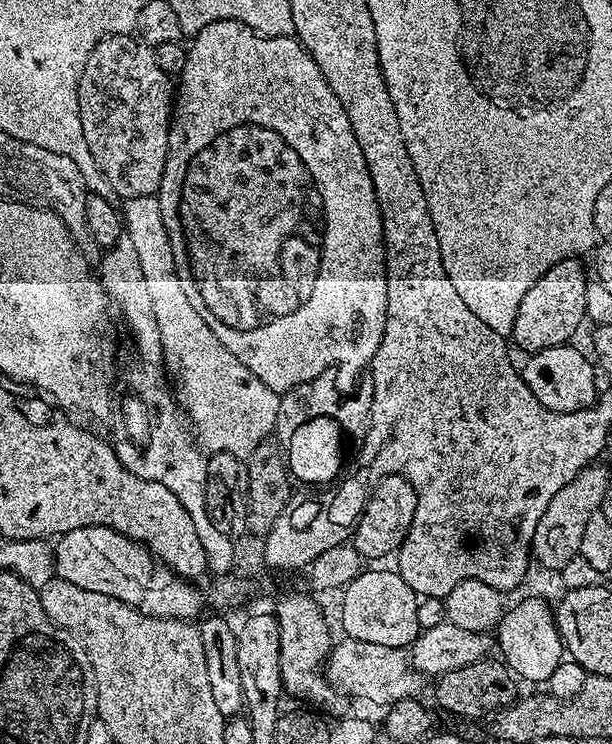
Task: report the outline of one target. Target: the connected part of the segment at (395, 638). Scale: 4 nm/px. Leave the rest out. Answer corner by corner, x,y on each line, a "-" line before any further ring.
365,570
361,572
358,578
354,578
348,583
348,587
343,589
342,596
344,596
344,601
340,604
340,620
344,623
343,635
349,640
375,642
377,646
407,649
421,635
421,601
418,599
414,589
401,578
399,571
371,572
371,570

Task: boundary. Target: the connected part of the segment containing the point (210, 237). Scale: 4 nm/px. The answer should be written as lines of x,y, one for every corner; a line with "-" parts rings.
219,20
206,26
198,35
191,37
184,73
178,78
178,95
174,100
172,129
170,130
168,153
166,154
166,170
162,176
162,186
158,195
162,206
162,220
166,222
166,230
170,234
170,246
174,254
176,270
186,281
188,297
194,310
198,310
198,314
202,314
202,322
206,322
206,326
210,326
210,330
214,330
214,334
218,334
218,340
222,342
222,346
226,346
226,350
230,350
230,354
237,356
267,388
272,389
277,394
283,394
300,384
308,384
320,375
341,366
360,370
363,364
364,367
371,365
372,359
375,358
380,349
388,321
388,261
384,243
384,215
380,213
380,203
376,197
374,182
370,178
368,163
362,154
362,146
358,146
358,138
354,134
350,118
346,114
342,102
334,94
334,90
330,90
330,86
326,82
322,70
314,62
311,52
300,43
299,39
292,36
262,36
253,28
247,28
246,25
237,20

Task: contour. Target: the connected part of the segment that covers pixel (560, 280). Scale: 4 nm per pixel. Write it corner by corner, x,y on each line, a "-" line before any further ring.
576,258
561,259
522,300
513,335
514,340
525,348
525,353
541,352
563,344
571,345
580,327
589,319
588,284
580,262

